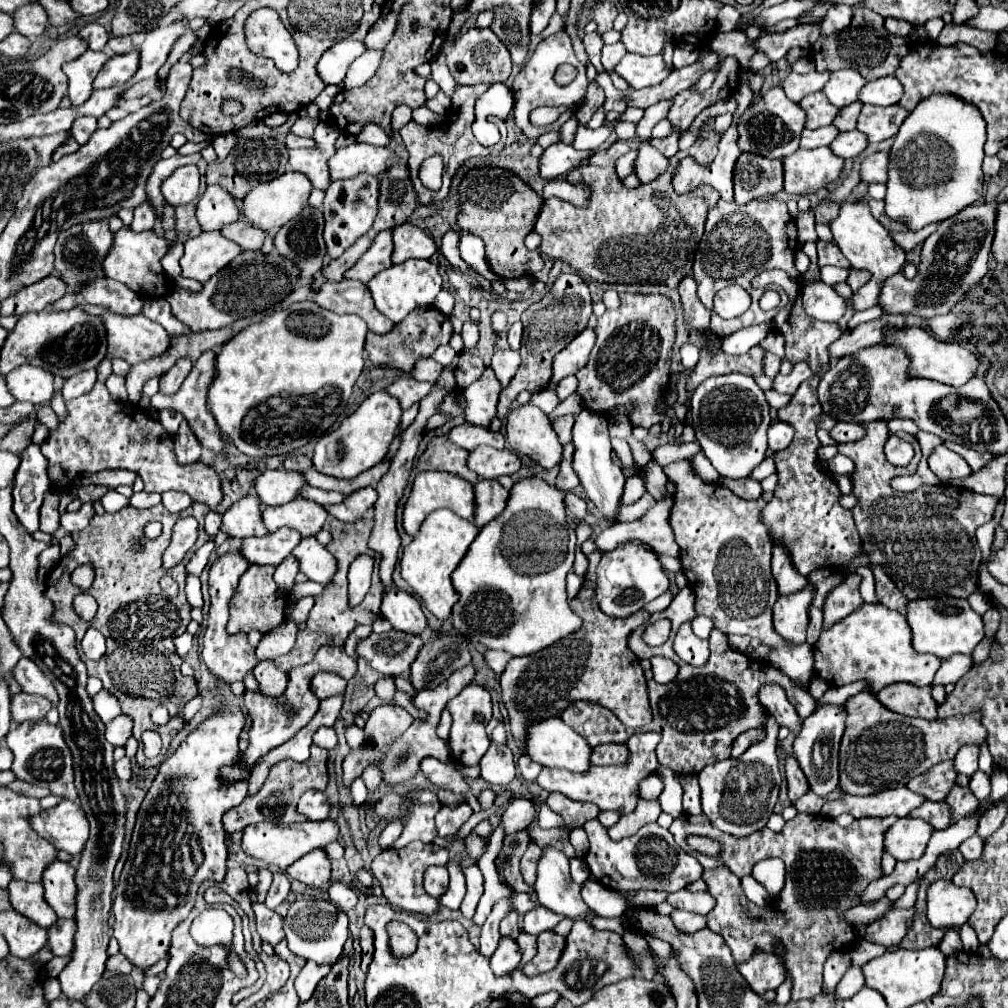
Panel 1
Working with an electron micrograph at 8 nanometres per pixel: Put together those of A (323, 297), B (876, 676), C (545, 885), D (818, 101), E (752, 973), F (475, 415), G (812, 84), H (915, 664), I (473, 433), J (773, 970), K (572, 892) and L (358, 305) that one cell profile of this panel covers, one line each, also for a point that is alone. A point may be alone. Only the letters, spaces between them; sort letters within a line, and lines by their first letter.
A L
B H
C K
D
E J
F
G
I

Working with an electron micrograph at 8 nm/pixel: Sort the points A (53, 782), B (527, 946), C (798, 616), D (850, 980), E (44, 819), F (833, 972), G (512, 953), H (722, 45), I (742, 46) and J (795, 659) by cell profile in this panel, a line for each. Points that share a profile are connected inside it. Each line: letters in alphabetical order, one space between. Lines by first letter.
A
B
C
D
E
F
G
H I
J

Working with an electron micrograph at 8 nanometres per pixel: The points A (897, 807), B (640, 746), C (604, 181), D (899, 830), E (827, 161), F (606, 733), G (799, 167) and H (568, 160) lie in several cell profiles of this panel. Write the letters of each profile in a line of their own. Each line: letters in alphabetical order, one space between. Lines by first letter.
A
B
C
D
E G
F
H

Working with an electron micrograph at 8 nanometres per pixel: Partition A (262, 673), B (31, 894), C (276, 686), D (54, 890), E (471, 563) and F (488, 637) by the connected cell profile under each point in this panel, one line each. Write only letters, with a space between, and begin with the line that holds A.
A C
B
D
E F

